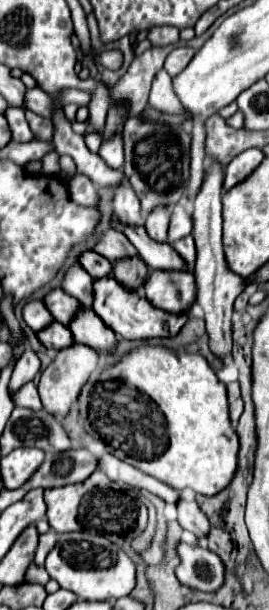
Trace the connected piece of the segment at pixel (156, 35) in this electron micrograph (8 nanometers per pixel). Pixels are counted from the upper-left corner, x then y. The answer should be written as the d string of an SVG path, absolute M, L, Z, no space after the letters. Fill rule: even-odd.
M153 27L149 29L151 45L175 45L179 43L179 29L177 27Z

